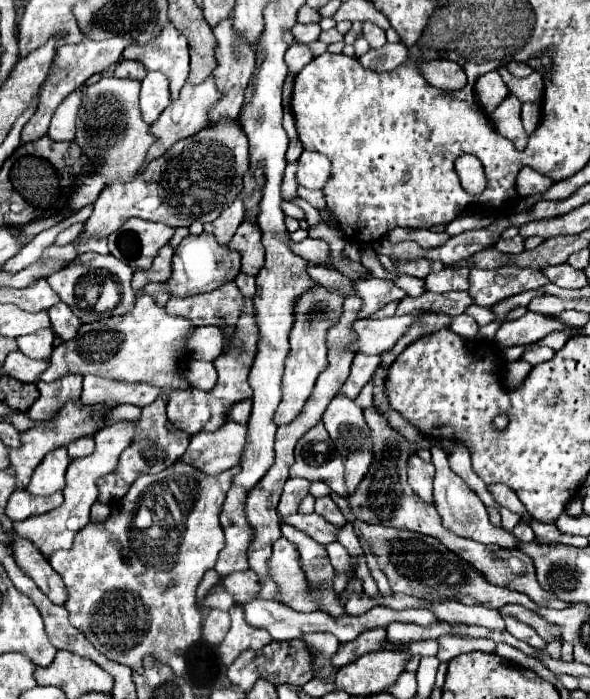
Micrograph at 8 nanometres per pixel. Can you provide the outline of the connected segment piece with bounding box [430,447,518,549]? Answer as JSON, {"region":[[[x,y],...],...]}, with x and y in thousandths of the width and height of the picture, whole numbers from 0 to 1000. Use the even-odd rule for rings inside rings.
{"region":[[[732,639],[729,648],[732,648],[732,662],[739,668],[739,682],[736,682],[736,725],[742,728],[742,734],[749,740],[749,748],[763,760],[769,760],[773,765],[780,765],[780,768],[797,768],[797,771],[814,774],[814,777],[851,780],[854,785],[878,783],[878,771],[864,760],[858,760],[851,754],[837,754],[831,748],[824,725],[817,722],[817,717],[810,714],[810,708],[763,671],[759,651],[746,639]]]}

